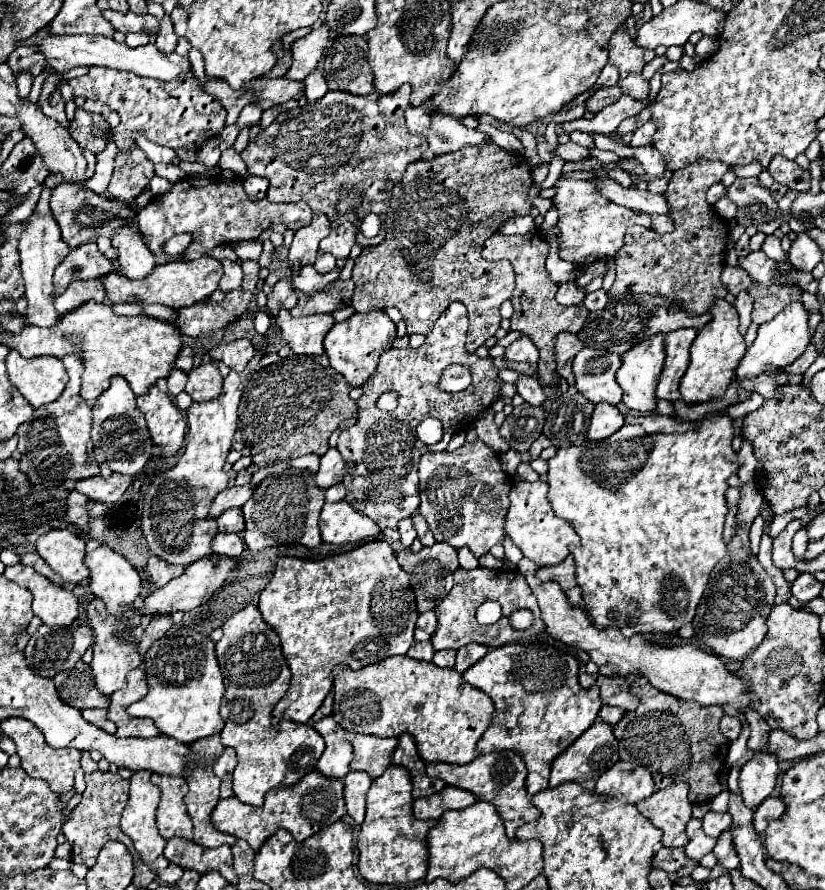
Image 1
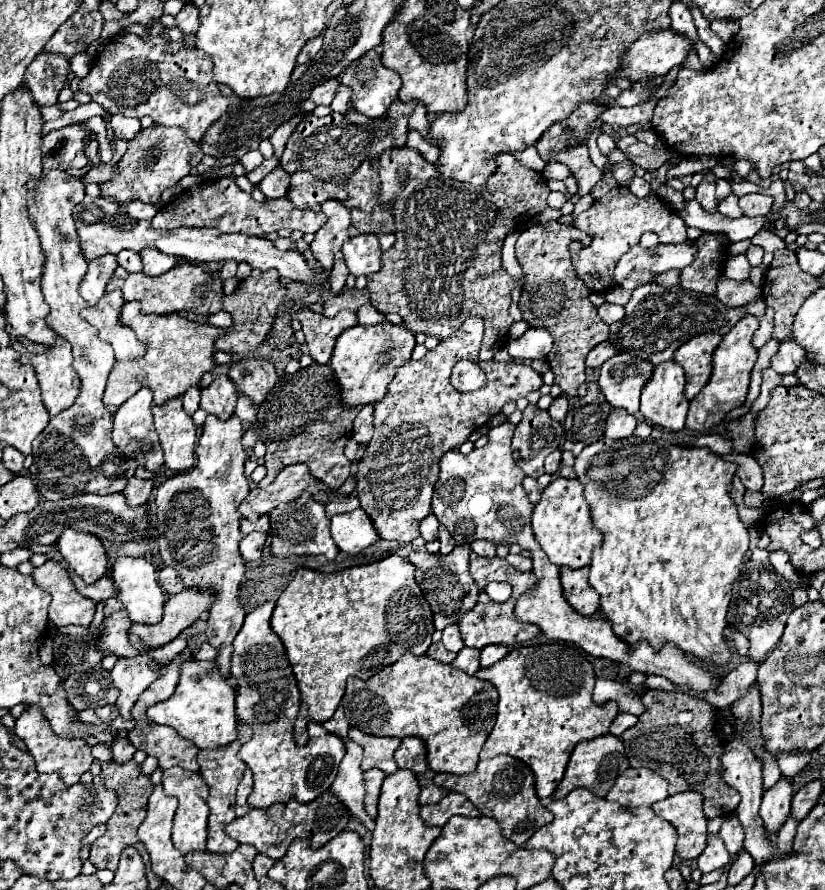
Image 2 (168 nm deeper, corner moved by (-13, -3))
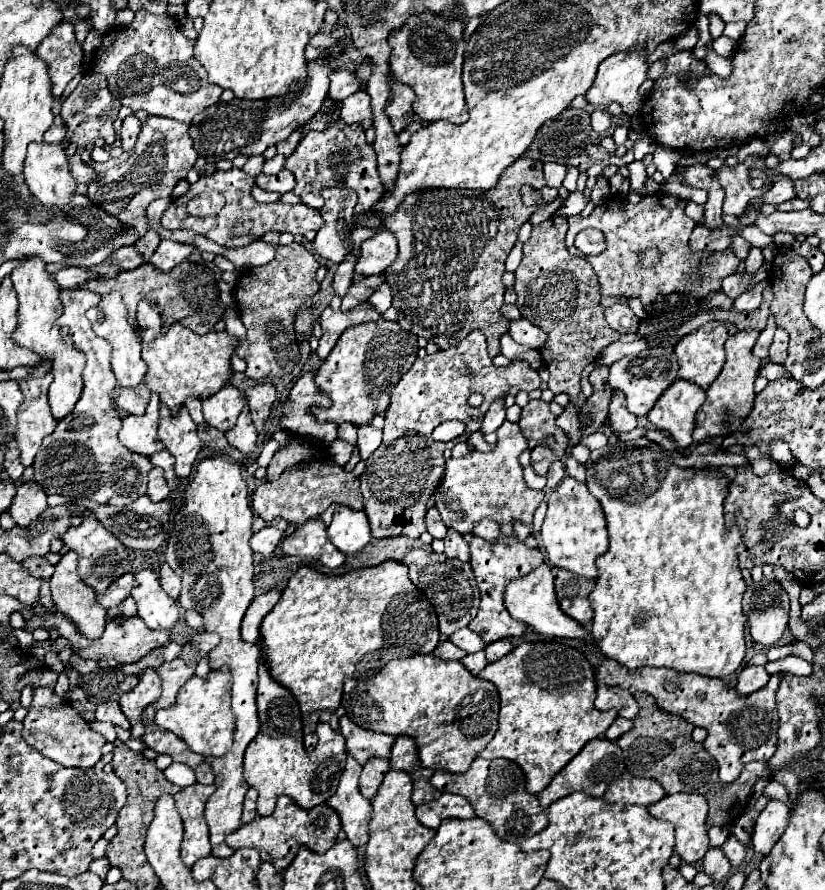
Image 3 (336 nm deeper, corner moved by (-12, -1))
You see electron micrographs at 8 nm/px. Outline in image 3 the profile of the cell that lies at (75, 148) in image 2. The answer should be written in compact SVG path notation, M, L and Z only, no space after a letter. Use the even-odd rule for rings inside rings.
M85 73L85 77L81 79L81 83L77 85L77 89L63 101L63 109L61 109L61 117L67 123L67 139L79 147L95 143L95 141L103 141L105 145L111 145L115 141L115 131L113 131L113 123L117 119L117 113L121 109L121 103L111 95L107 79L101 73Z

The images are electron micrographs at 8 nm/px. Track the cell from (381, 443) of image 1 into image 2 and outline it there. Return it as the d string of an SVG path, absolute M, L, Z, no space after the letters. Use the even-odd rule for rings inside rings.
M470 315L458 331L440 341L436 349L428 351L420 361L410 359L402 365L388 393L374 405L374 437L358 461L356 495L360 507L370 515L380 539L394 539L400 543L414 541L420 531L418 523L430 513L430 497L438 479L440 457L468 441L470 433L486 425L510 401L528 397L540 389L542 377L530 365L516 361L498 363L496 359L482 361L486 373L486 387L472 393L458 393L450 385L450 371L456 361L478 359L484 321Z

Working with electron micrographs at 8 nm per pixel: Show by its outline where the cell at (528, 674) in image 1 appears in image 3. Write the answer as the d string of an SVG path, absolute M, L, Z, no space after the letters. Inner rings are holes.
M557 641L547 643L521 643L503 659L489 663L479 677L495 683L501 697L499 711L499 729L491 743L479 753L483 759L499 759L505 757L515 761L527 779L529 793L541 793L545 785L591 741L601 737L611 723L617 719L615 711L599 711L593 707L595 701L595 675L589 661L573 647L567 647Z

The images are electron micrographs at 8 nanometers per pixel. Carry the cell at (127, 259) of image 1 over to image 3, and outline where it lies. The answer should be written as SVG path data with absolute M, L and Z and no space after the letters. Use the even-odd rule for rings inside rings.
M161 241L161 245L157 247L157 251L153 253L153 257L149 259L155 269L161 269L161 271L169 271L171 267L179 265L181 261L185 261L191 253L193 253L193 245L191 243L181 243L181 241Z

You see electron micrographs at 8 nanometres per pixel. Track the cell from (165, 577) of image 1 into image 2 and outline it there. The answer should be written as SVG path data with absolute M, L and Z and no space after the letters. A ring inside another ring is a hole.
M164 567L164 569L160 571L160 585L162 585L162 589L164 589L166 593L170 593L170 595L174 595L174 593L178 593L178 591L184 589L184 583L180 581L180 575L178 575L176 569L172 569L172 567Z

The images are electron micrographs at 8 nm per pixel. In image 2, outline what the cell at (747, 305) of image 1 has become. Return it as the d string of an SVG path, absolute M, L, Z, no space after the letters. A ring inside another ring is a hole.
M766 307L766 313L760 319L760 327L756 329L756 333L752 337L752 345L756 349L760 349L772 337L772 325L774 325L774 311L770 307Z

